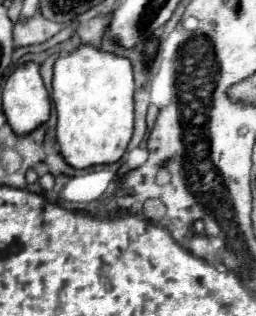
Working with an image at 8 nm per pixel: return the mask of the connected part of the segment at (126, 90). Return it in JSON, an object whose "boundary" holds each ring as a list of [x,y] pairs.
{"boundary":[[[80,46],[76,52],[56,60],[52,82],[52,98],[58,114],[56,142],[72,168],[114,164],[124,156],[134,124],[132,92],[132,64],[126,58],[92,46]]]}

